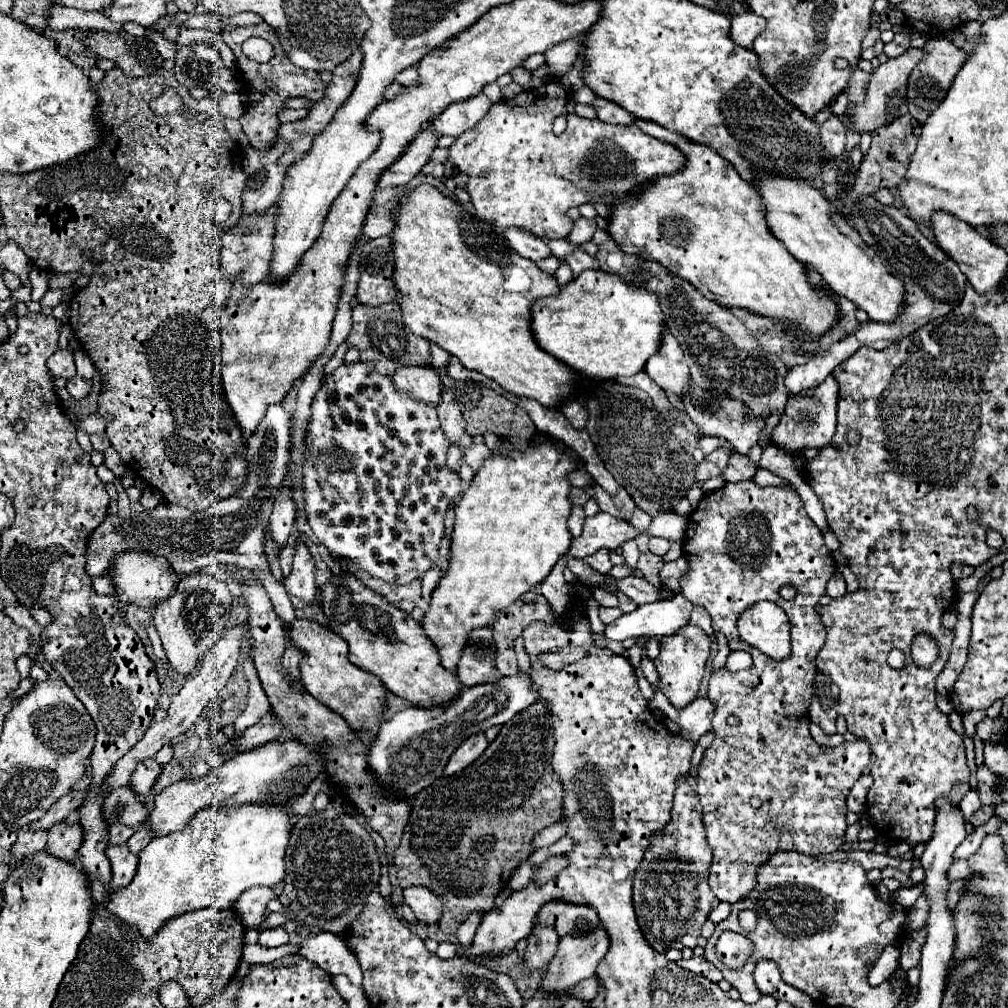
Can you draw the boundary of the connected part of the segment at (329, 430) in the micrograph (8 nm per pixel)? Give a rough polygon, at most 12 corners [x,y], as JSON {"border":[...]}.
{"border":[[369,363],[325,377],[303,511],[345,565],[407,585],[459,473],[435,405]]}

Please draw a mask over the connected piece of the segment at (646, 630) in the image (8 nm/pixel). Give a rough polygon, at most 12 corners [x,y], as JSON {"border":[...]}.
{"border":[[683,595],[655,601],[605,627],[613,641],[667,637],[689,623]]}

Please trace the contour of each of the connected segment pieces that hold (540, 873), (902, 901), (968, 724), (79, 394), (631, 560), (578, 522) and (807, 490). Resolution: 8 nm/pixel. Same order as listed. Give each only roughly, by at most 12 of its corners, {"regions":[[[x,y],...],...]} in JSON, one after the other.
{"regions":[[[565,855],[549,857],[533,871],[537,887],[567,867]],[[923,882],[902,888],[894,894],[897,901],[909,908],[923,893]],[[985,711],[963,715],[963,731],[975,737],[975,725],[985,717]],[[83,377],[67,381],[73,399],[83,399],[91,391],[91,381]],[[625,541],[621,545],[623,557],[629,567],[635,571],[639,559],[637,543]],[[573,507],[569,529],[573,537],[581,535],[585,521],[583,507]],[[803,483],[799,493],[807,515],[821,531],[827,525],[823,505],[813,495],[811,487]]]}

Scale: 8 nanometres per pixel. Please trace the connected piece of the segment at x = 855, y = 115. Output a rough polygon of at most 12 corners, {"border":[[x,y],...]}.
{"border":[[923,49],[879,65],[865,101],[841,117],[873,133],[907,113],[907,77]]}

